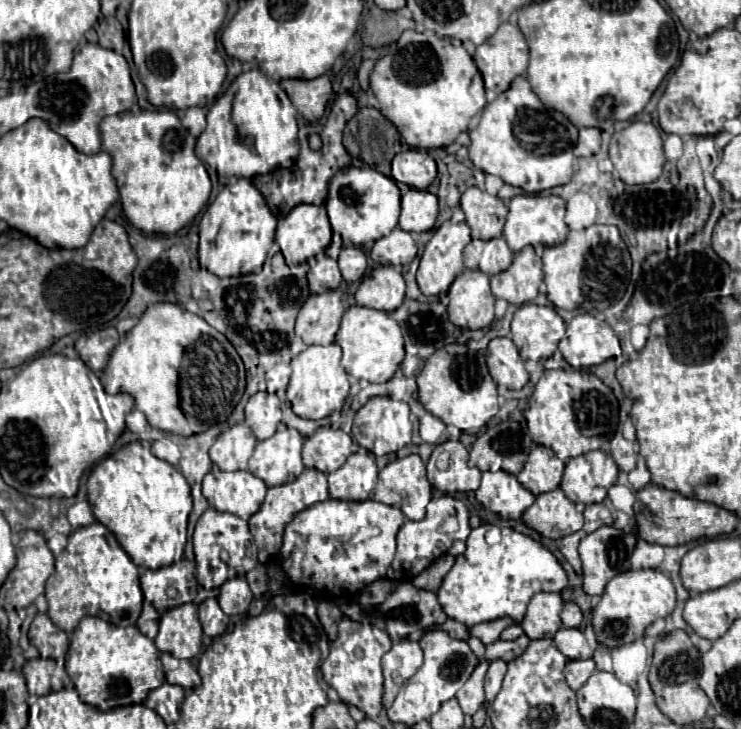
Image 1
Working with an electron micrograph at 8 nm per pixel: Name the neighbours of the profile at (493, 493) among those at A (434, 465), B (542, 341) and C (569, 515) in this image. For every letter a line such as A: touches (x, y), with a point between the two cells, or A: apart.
A: touches (480, 481)
B: apart
C: touches (528, 507)

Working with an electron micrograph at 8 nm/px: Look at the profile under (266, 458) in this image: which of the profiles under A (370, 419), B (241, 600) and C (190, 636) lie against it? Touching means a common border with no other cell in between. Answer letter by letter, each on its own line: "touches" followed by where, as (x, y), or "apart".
A: apart
B: apart
C: apart

